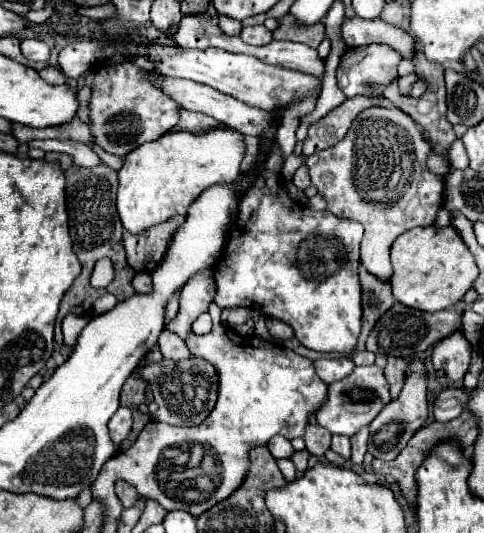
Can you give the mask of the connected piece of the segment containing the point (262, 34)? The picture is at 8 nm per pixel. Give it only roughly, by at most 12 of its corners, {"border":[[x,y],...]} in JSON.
{"border":[[243,26],[241,40],[253,46],[271,42],[265,26]]}

